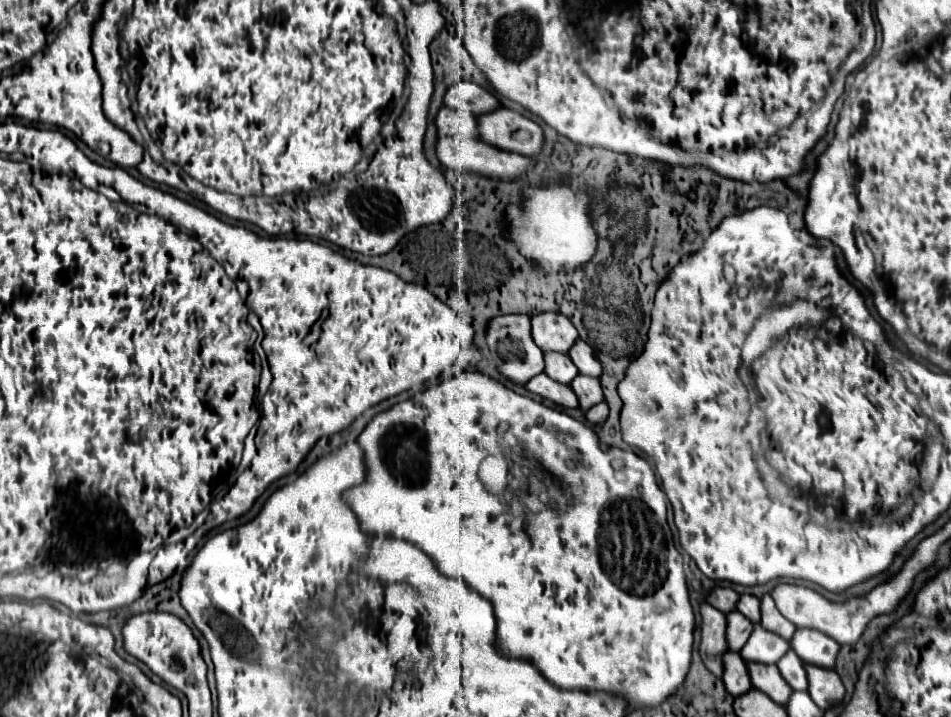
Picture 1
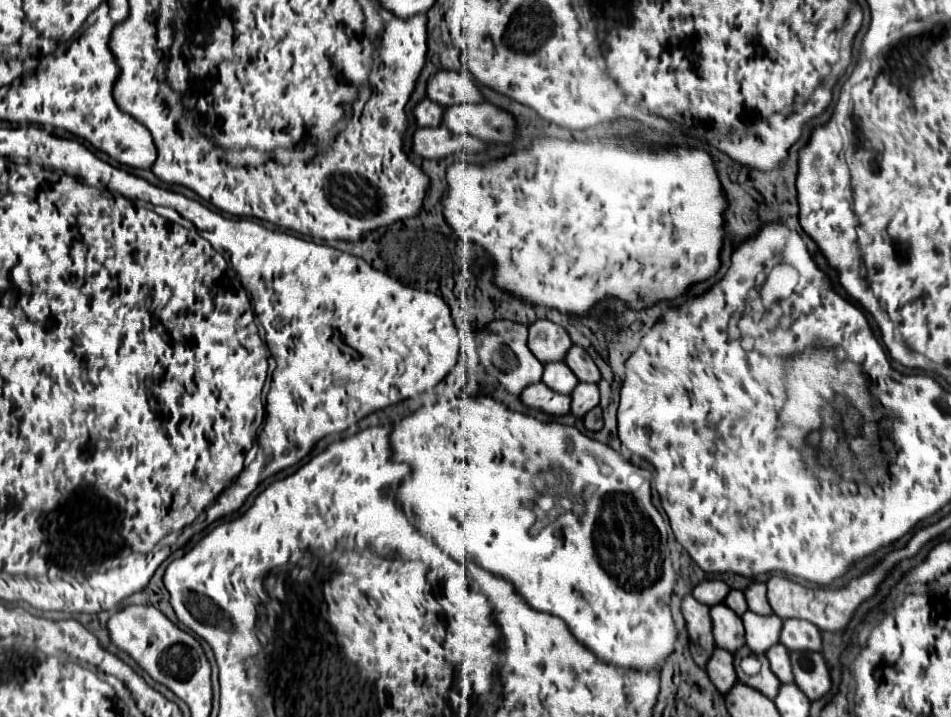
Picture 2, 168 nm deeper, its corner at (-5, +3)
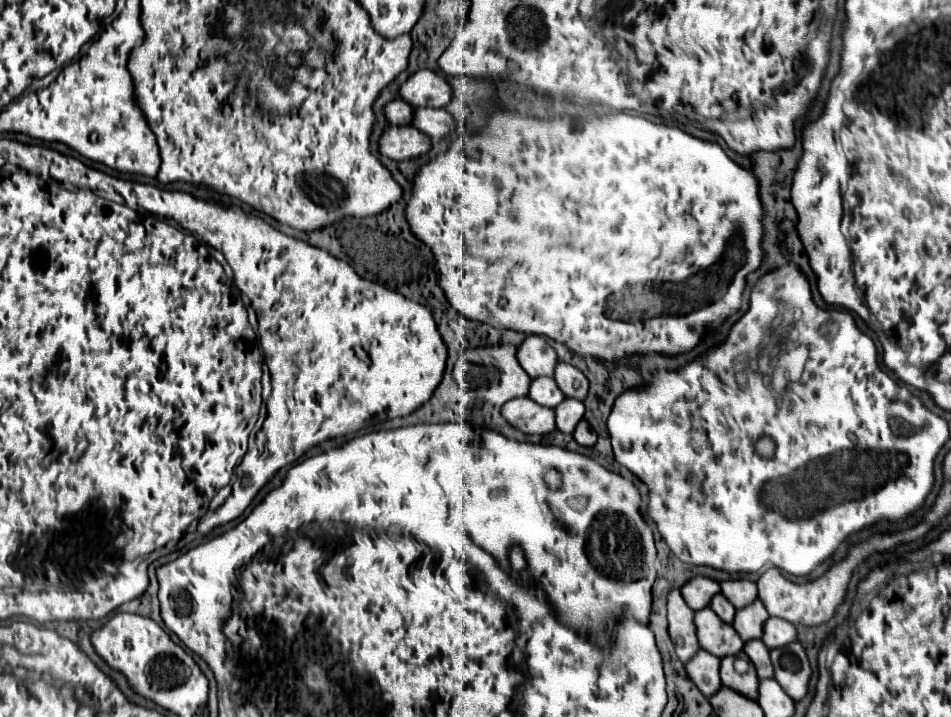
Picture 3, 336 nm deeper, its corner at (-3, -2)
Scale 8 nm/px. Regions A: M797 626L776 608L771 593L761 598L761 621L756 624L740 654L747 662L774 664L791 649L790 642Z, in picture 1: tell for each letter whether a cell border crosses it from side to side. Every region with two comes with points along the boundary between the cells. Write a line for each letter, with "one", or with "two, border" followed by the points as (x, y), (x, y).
A: two, border (759, 624), (765, 629), (777, 633), (789, 643)

